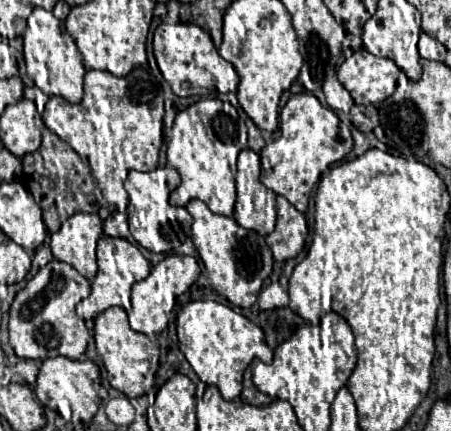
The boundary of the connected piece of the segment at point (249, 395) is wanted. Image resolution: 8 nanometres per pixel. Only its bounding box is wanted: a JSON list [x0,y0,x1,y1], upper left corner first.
[241,369,273,407]

